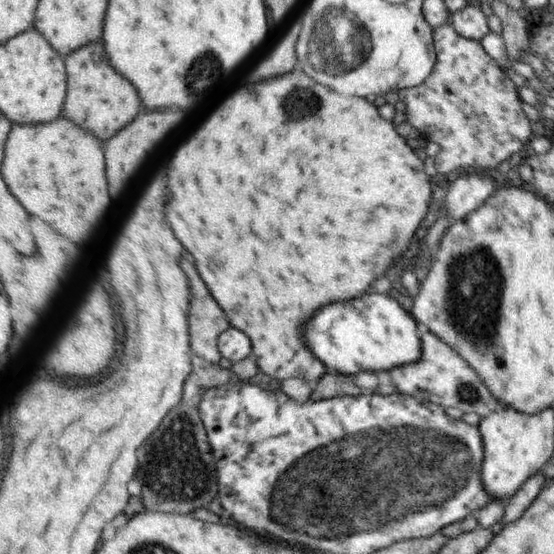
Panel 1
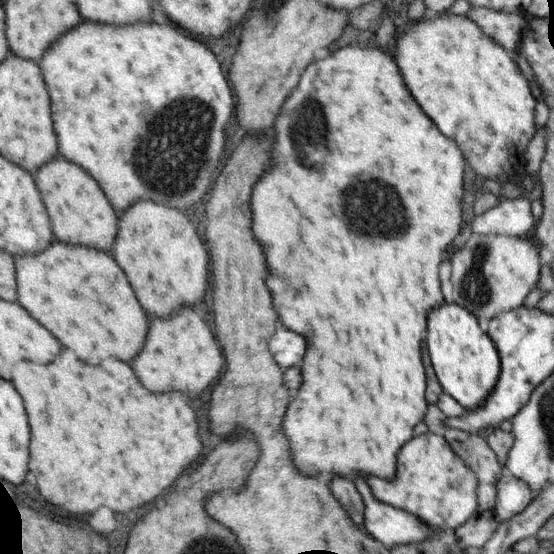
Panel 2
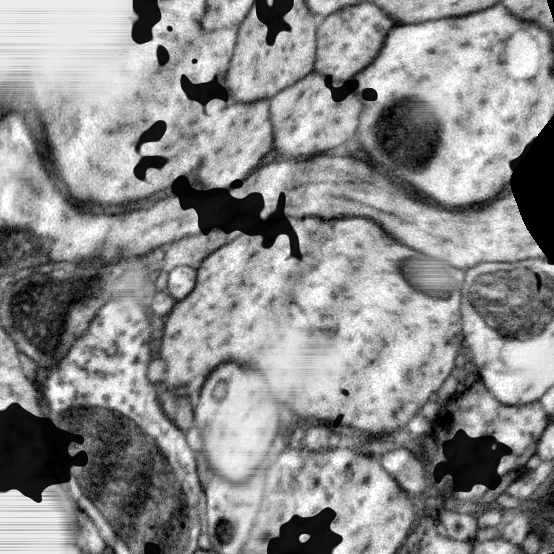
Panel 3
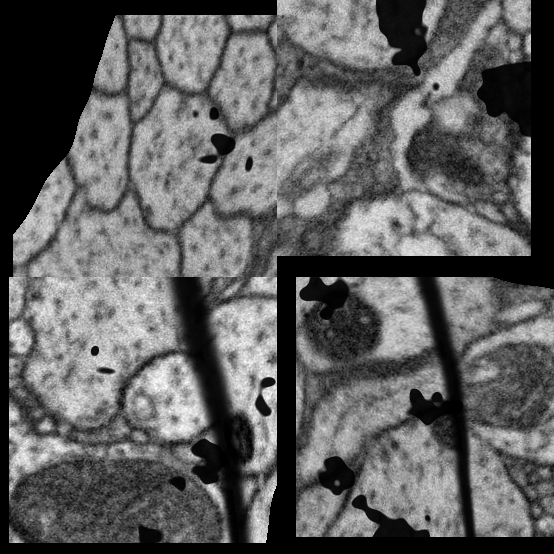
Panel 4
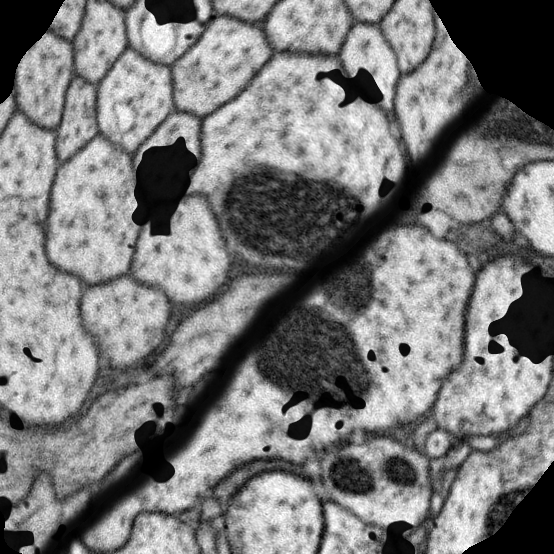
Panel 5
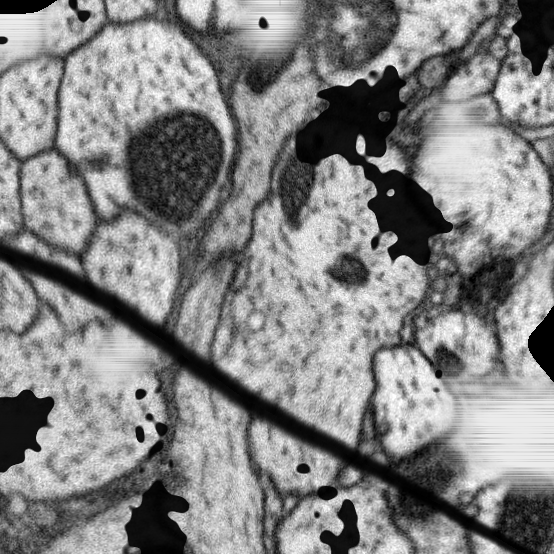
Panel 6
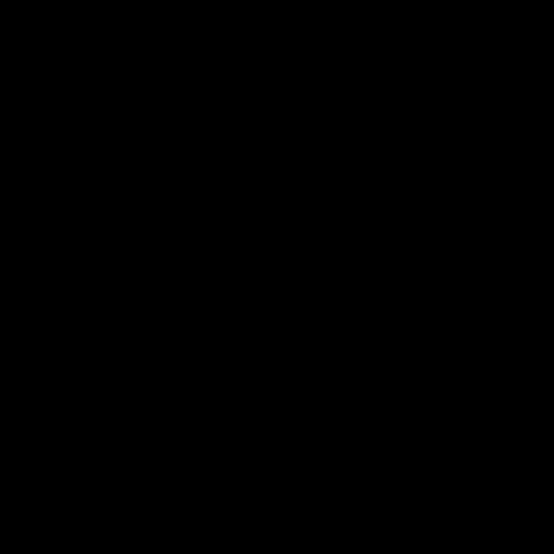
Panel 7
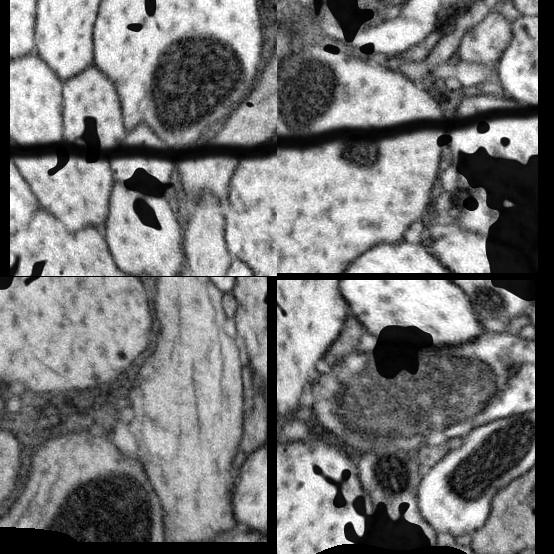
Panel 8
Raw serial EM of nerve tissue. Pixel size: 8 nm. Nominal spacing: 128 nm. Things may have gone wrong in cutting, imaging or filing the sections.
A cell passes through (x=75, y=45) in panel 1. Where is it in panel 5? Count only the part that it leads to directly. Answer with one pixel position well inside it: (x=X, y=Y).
(x=212, y=73)

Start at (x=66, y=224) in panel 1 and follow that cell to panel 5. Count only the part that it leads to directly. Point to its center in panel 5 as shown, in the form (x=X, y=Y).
(x=99, y=210)

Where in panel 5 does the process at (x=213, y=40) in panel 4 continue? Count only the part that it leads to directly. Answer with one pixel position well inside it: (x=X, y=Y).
(x=135, y=99)

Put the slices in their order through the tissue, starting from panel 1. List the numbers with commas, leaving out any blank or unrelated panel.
1, 3, 4, 8, 6, 2, 5

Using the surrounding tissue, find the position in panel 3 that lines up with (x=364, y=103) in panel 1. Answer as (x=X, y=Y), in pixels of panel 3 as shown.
(x=463, y=344)

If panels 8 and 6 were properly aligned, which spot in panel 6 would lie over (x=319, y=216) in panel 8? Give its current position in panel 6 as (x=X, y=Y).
(x=332, y=311)

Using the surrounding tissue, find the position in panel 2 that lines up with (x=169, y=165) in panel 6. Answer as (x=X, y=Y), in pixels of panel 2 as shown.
(x=158, y=134)

